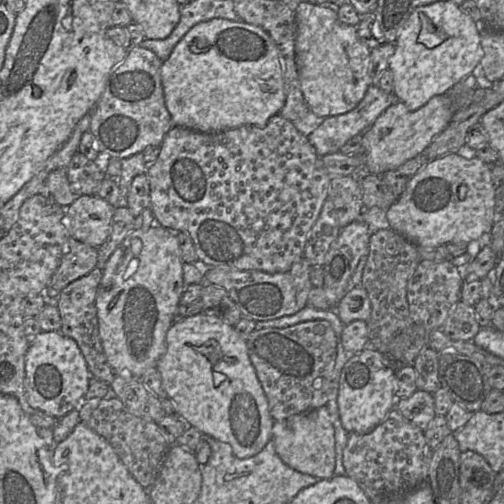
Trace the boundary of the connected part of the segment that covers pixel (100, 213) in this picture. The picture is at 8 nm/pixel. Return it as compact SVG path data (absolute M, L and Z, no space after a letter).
M80 195L66 208L72 237L99 248L109 236L115 207L98 196Z

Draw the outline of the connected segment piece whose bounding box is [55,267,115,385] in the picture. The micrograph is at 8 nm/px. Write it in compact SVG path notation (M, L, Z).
M94 268L89 274L83 276L62 290L55 304L59 310L62 326L60 332L74 339L88 366L90 376L110 385L115 373L109 365L99 335L96 296L102 279L103 270Z

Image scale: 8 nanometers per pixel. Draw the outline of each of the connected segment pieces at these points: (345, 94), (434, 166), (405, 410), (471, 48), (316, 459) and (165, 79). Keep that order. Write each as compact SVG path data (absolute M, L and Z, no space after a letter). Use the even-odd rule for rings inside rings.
M301 2L294 10L295 56L300 89L309 110L327 118L353 110L370 86L371 50L357 36L357 26L340 22L336 8Z
M458 153L447 154L428 161L407 183L399 198L387 209L391 229L412 241L419 249L447 244L470 243L483 234L491 233L496 222L496 187L492 181L492 165L478 157L465 158Z
M417 390L408 398L397 399L395 408L422 431L436 416L434 396L424 390Z
M437 1L418 6L401 27L395 41L395 52L389 58L388 69L393 74L393 93L397 100L415 111L432 97L447 92L463 78L472 74L483 57L480 43L480 21L475 22L453 1ZM419 13L425 14L446 39L433 48L418 42L421 31Z
M326 406L274 422L272 441L276 453L290 468L318 479L330 479L335 475L334 426Z
M212 19L193 26L160 67L165 105L174 126L202 133L220 133L242 126L263 127L286 100L278 49L270 35L243 21Z

